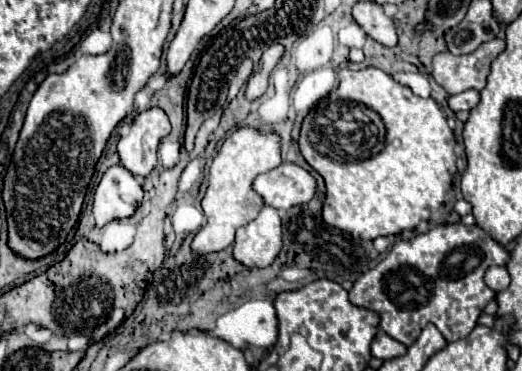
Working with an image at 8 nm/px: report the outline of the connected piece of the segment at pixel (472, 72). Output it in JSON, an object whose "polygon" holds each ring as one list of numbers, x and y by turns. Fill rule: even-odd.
{"polygon":[[501,38,483,42,475,52,465,56,455,56,451,52,441,52,433,58,431,76,447,94,459,94,463,90,485,86,491,60,505,48]]}

